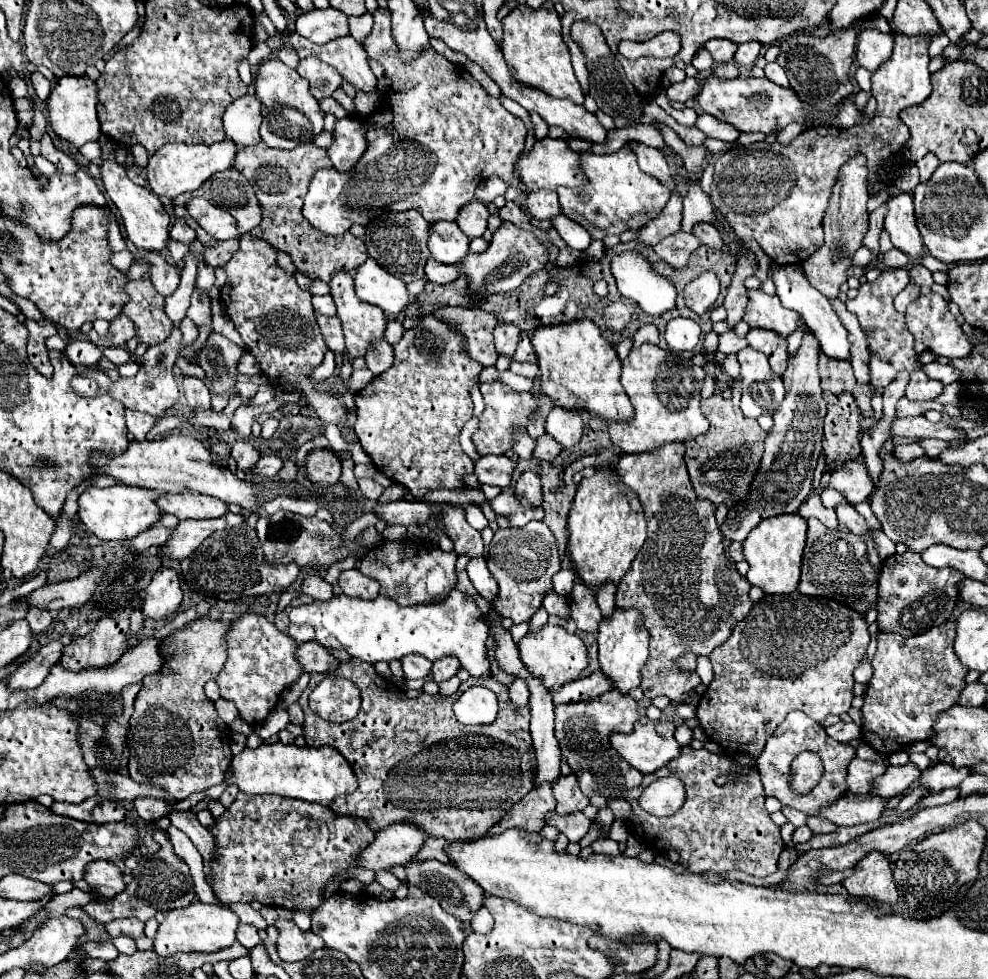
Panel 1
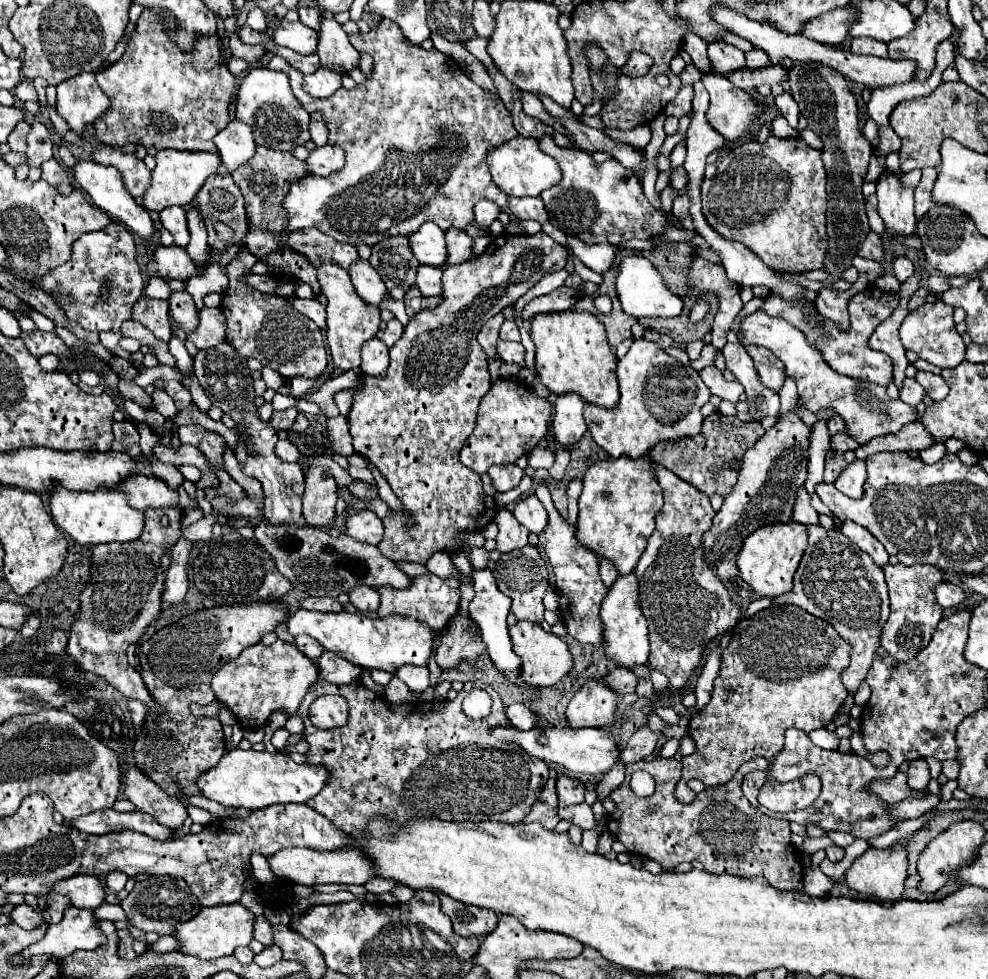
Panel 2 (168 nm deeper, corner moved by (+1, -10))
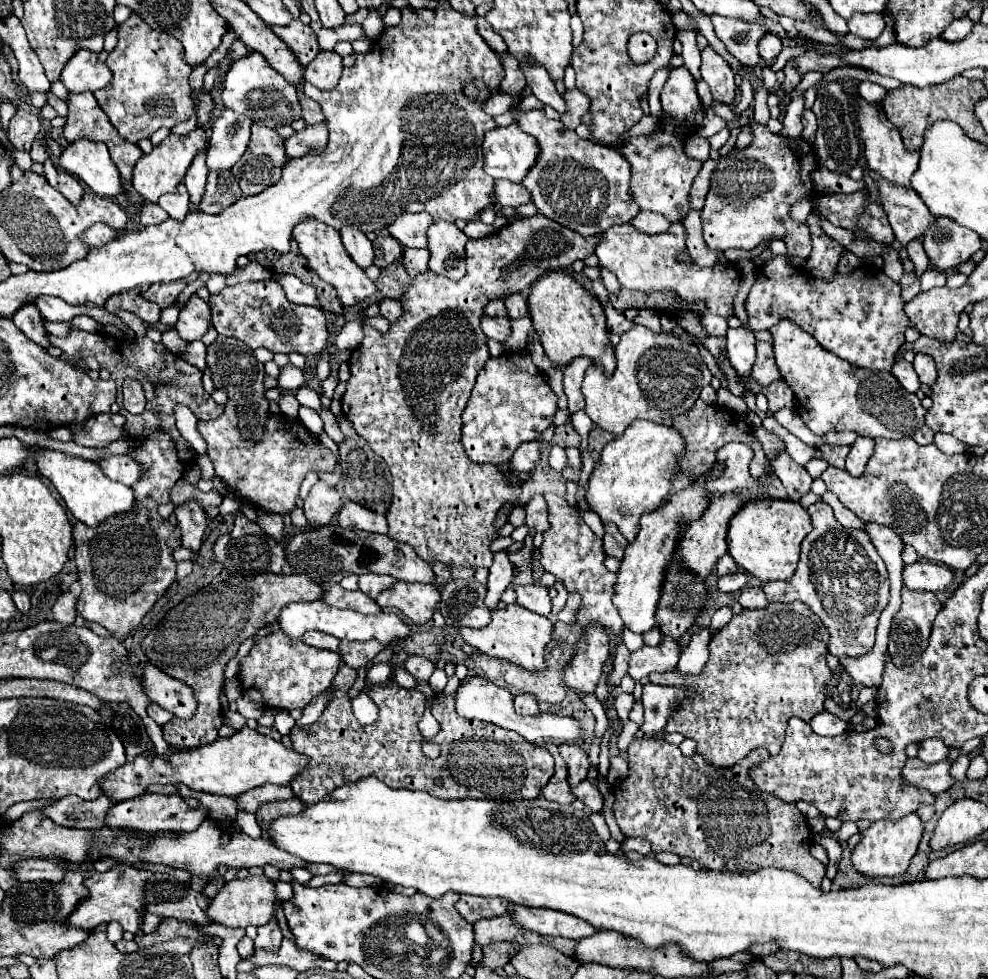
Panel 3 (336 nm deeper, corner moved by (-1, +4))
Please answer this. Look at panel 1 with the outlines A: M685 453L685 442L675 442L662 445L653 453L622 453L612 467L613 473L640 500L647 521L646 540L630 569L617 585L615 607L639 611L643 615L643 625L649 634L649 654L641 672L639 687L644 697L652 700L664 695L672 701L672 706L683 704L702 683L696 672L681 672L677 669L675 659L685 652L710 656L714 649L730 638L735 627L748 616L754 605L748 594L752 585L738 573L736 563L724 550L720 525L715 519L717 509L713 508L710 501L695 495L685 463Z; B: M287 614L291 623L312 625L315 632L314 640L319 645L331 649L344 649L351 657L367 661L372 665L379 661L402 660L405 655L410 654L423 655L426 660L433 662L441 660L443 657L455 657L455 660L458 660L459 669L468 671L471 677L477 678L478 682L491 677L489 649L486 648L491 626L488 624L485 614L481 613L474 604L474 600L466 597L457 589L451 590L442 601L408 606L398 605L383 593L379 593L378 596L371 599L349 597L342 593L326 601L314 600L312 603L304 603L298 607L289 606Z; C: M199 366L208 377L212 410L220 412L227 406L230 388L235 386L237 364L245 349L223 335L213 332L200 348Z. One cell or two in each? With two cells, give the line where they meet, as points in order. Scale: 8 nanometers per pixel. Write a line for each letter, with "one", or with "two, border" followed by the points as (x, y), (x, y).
A: one
B: one
C: one

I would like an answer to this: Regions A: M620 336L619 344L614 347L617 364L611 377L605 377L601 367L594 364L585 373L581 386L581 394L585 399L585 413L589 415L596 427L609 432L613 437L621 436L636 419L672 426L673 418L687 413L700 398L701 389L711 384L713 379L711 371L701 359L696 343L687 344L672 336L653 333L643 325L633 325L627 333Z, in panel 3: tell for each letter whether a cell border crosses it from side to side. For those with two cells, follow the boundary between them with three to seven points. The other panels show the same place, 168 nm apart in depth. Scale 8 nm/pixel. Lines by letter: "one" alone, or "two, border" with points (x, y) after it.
A: one

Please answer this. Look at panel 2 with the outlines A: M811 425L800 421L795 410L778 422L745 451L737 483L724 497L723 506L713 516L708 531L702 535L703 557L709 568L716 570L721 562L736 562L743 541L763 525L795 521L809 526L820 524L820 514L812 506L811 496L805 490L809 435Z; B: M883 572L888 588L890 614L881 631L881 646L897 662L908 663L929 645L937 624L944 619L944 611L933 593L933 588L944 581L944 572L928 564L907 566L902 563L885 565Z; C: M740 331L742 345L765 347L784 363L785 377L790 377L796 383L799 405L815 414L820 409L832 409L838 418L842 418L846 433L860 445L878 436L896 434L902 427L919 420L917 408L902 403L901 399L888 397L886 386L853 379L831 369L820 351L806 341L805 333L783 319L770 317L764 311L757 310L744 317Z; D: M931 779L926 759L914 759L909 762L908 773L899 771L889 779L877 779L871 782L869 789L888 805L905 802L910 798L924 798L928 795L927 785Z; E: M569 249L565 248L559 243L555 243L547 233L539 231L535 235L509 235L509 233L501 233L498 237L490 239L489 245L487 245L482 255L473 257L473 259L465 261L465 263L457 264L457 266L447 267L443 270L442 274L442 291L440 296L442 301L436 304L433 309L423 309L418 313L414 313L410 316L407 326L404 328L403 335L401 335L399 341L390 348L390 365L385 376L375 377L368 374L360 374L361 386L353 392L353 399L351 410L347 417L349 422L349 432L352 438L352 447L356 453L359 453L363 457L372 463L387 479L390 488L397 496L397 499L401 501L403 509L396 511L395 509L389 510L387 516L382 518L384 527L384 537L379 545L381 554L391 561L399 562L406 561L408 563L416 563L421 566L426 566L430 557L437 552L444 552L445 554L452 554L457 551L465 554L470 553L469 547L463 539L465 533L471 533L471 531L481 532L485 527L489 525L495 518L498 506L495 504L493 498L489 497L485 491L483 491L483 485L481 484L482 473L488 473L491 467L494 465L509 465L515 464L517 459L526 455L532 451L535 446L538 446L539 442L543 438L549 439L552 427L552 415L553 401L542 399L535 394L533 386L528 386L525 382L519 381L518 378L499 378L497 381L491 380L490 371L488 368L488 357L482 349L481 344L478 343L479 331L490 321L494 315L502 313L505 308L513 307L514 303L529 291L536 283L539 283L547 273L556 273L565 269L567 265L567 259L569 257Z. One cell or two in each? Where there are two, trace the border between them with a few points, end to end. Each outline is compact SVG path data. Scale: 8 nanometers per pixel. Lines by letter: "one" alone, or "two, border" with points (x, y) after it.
A: two, border (803, 486), (799, 486), (794, 492), (791, 512), (792, 519)
B: one
C: one
D: two, border (908, 773), (907, 783), (912, 788), (926, 789)
E: two, border (492, 381), (478, 402), (475, 424), (458, 455), (458, 459), (466, 467), (479, 475)

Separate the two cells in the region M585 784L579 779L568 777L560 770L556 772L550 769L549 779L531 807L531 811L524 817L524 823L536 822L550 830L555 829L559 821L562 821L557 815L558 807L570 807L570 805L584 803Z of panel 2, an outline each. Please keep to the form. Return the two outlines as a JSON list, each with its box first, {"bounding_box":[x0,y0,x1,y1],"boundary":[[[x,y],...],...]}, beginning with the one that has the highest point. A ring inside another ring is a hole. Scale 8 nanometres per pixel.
[{"bounding_box":[524,769,561,830],"boundary":[[[550,769],[549,779],[538,796],[537,801],[531,807],[531,811],[524,817],[524,823],[541,823],[541,826],[550,830],[555,829],[561,817],[558,814],[558,796],[556,789],[557,772]]]},{"bounding_box":[556,770,586,807],"boundary":[[[560,770],[557,772],[557,775],[556,789],[558,796],[558,807],[570,807],[570,805],[584,803],[586,783],[579,779],[568,777]]]}]

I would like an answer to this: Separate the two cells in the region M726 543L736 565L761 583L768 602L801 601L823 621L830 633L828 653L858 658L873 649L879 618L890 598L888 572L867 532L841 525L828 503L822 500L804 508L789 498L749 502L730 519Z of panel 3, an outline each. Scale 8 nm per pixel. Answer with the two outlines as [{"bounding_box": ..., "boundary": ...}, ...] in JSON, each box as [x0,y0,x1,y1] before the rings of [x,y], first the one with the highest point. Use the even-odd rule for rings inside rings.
[{"bounding_box":[727,499,812,585],"boundary":[[[770,499],[749,502],[730,519],[727,533],[728,553],[761,585],[771,581],[790,579],[800,559],[801,542],[812,530],[812,522],[806,508],[799,502]]]},{"bounding_box":[762,500,890,658],"boundary":[[[823,500],[815,502],[814,505],[809,505],[806,507],[806,511],[808,511],[808,514],[811,518],[812,530],[807,537],[803,539],[803,542],[801,542],[800,559],[797,565],[797,570],[795,570],[795,574],[793,574],[790,579],[771,581],[762,585],[763,592],[765,593],[765,596],[767,596],[768,602],[792,603],[793,601],[801,601],[803,604],[808,605],[810,612],[815,613],[816,617],[819,617],[819,620],[823,621],[825,627],[827,627],[828,632],[830,633],[830,639],[828,641],[828,653],[831,655],[835,655],[835,657],[838,658],[846,656],[855,658],[863,657],[863,655],[869,653],[869,651],[871,651],[871,649],[874,647],[880,615],[882,611],[887,608],[887,604],[889,603],[890,581],[885,563],[883,562],[882,557],[879,556],[876,547],[873,546],[871,538],[869,538],[867,532],[865,532],[865,530],[848,528],[841,525],[841,523],[837,521],[833,513],[833,509],[831,509],[831,506],[828,505],[828,503],[825,503]]]}]

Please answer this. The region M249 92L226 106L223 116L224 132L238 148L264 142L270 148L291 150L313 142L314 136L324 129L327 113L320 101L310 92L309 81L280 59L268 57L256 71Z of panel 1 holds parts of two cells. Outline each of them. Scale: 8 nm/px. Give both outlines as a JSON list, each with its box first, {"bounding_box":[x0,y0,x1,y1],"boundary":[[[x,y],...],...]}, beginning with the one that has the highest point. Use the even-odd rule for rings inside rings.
[{"bounding_box":[252,56,327,150],"boundary":[[[273,56],[268,57],[254,72],[252,88],[262,103],[262,142],[270,148],[280,150],[291,150],[313,142],[314,136],[324,129],[324,118],[327,113],[321,108],[320,101],[310,92],[309,81],[302,78],[296,68],[289,67]]]},{"bounding_box":[223,90,262,148],"boundary":[[[255,90],[249,92],[226,106],[223,116],[224,132],[229,141],[234,141],[238,148],[258,145],[262,142],[260,128],[262,126],[262,103]]]}]

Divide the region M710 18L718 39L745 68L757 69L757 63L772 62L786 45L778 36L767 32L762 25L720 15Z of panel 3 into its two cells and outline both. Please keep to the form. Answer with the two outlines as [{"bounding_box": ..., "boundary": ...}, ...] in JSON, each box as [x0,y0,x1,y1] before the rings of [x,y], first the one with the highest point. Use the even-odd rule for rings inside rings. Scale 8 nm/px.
[{"bounding_box":[710,15,767,69],"boundary":[[[713,15],[710,18],[716,36],[727,51],[745,68],[757,69],[758,66],[755,65],[762,63],[758,44],[761,37],[767,33],[767,29],[759,24],[746,23],[720,15]]]},{"bounding_box":[758,32,786,64],"boundary":[[[767,32],[761,37],[758,44],[758,53],[761,61],[765,64],[772,62],[777,58],[782,48],[786,45],[778,36]]]}]

